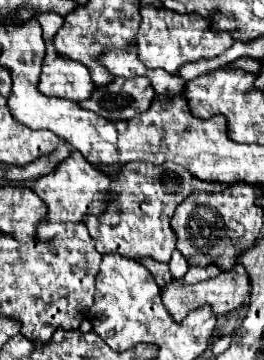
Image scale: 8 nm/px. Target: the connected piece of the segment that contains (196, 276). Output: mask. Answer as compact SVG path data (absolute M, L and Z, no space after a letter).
M191 266L189 272L181 278L183 282L201 282L201 280L207 280L207 278L213 278L219 274L219 268L217 266L207 266L207 268L199 268L199 266Z

